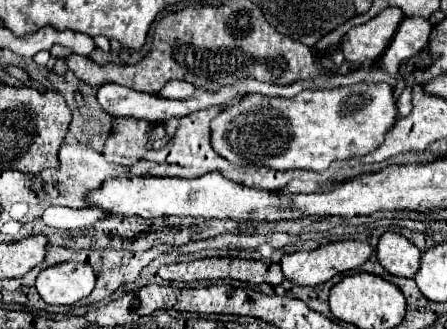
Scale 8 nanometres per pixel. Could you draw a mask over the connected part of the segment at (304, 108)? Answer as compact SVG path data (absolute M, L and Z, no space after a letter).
M360 82L354 86L340 86L338 90L304 90L294 98L270 98L262 94L246 94L238 104L226 106L210 122L210 144L234 166L268 166L272 170L312 170L322 172L334 160L348 160L364 156L382 144L386 130L396 122L394 90L384 82Z

